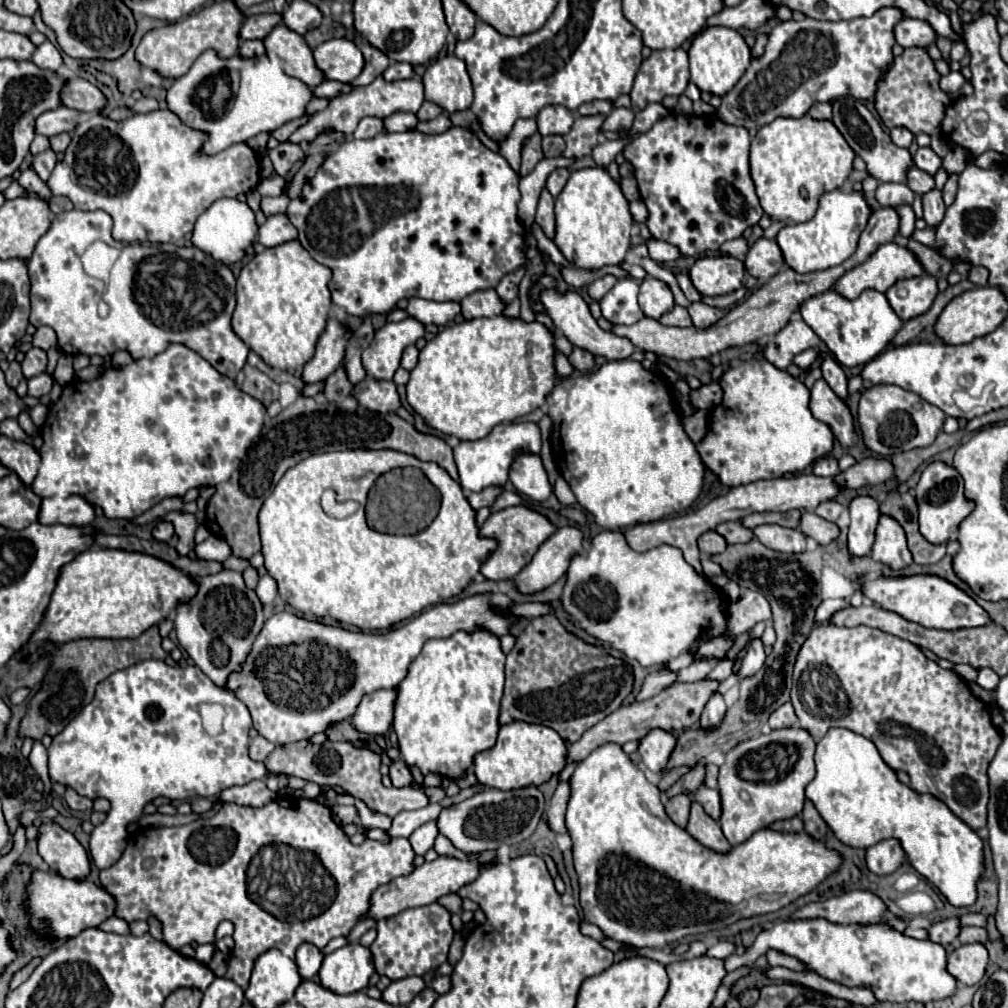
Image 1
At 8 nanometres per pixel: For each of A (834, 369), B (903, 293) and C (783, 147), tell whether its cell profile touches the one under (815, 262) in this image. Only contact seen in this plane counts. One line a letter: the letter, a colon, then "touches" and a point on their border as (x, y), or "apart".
A: apart
B: apart
C: touches (817, 207)

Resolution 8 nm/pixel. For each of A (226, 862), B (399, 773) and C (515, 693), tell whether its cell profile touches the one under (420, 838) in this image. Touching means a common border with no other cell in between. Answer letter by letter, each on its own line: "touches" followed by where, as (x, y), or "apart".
A: touches (411, 846)
B: apart
C: apart

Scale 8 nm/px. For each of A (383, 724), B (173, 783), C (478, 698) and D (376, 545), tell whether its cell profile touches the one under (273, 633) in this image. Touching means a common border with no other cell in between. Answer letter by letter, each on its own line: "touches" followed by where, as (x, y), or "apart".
A: touches (368, 693)
B: touches (243, 703)
C: touches (446, 637)
D: touches (410, 617)

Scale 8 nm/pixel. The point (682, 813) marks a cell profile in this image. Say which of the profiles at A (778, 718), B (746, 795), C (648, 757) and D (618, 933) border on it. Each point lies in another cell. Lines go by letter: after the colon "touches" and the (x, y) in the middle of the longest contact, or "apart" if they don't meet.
A: apart
B: apart
C: apart
D: touches (670, 817)

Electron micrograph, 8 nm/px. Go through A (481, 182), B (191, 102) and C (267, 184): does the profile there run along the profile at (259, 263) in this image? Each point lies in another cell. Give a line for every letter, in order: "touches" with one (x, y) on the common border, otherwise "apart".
A: touches (320, 264)
B: apart
C: apart

